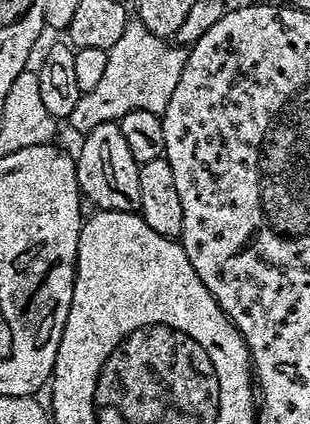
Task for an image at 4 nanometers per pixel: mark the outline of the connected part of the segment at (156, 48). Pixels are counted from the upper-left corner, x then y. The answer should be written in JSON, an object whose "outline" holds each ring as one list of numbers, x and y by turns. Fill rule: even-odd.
{"outline":[[137,19,128,20,125,31,121,31,121,39,107,50,105,75,101,75,93,91,80,96,69,119,83,121,83,135,86,135,94,125,103,125,109,120,118,122,130,109,144,109,162,115,186,62,186,48,153,35,153,31]]}

